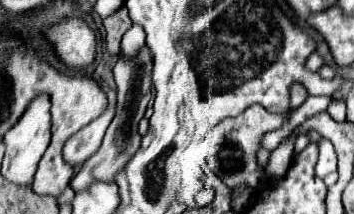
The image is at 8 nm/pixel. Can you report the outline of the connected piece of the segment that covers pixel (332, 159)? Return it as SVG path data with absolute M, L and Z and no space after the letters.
M321 140L319 142L319 158L316 170L321 178L325 178L331 172L337 172L337 156L335 156L333 144L329 140Z

